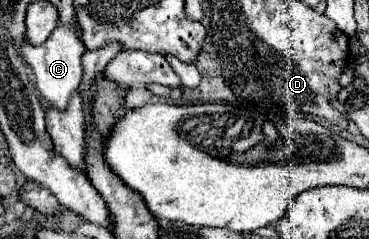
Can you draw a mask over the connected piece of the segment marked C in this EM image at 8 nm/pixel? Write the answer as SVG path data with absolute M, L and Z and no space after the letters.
M74 18L72 24L60 24L54 28L54 32L48 36L48 40L42 46L31 46L27 43L18 44L21 54L28 60L36 74L36 86L40 92L40 100L44 106L54 106L58 110L64 110L72 92L80 86L82 80L82 54L86 52L86 46L80 40L80 26Z

